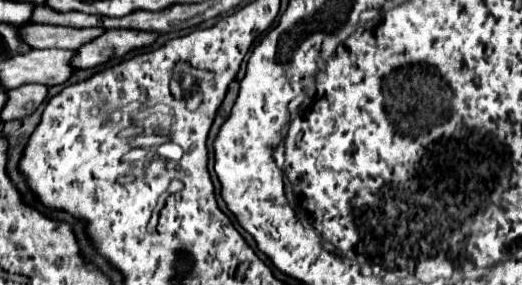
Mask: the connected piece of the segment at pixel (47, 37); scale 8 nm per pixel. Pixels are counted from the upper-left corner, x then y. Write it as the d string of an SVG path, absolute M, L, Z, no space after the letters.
M25 24L21 28L21 40L29 44L29 48L63 48L77 50L79 46L73 42L89 42L95 36L103 34L103 28L63 28L63 26L37 26Z

